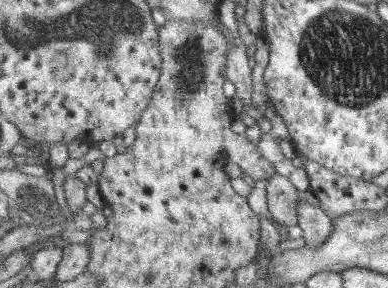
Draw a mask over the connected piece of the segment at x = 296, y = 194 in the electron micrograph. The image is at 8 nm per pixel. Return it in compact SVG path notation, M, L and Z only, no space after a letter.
M274 175L266 185L266 197L270 218L280 225L299 225L297 206L302 193L292 185L288 177Z

